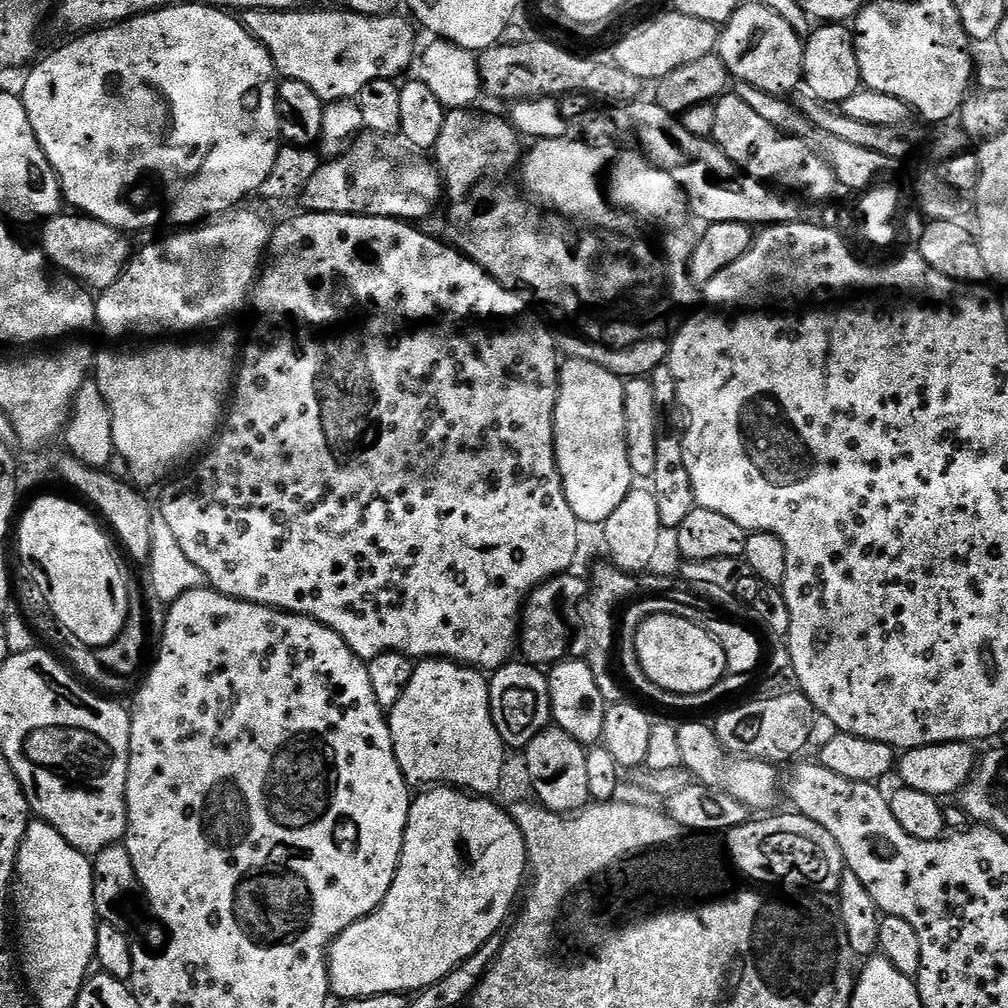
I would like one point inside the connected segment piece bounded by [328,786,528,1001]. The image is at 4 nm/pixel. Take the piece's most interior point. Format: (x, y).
(463, 859)

